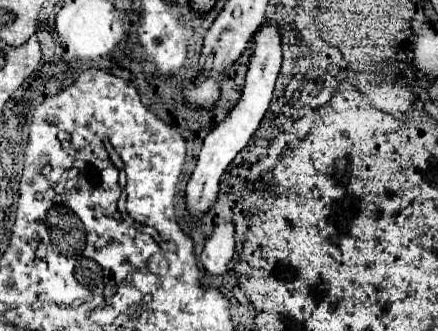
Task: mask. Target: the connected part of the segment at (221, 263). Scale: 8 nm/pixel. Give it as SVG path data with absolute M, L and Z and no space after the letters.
M218 225L212 237L206 241L200 261L208 275L224 275L230 259L234 255L234 225Z

